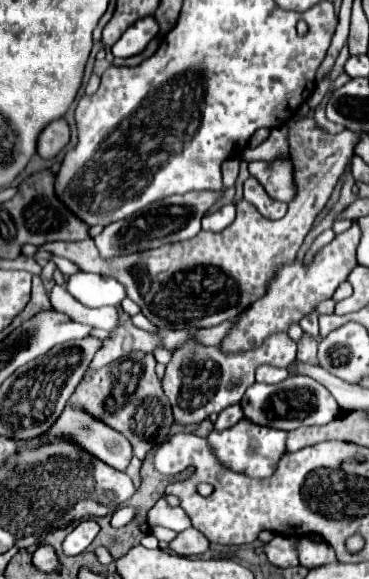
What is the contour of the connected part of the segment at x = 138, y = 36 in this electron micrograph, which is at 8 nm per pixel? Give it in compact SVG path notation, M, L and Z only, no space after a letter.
M154 17L138 19L138 23L134 23L134 27L128 27L124 35L112 45L114 57L132 57L142 53L144 47L156 37L158 31L160 27Z

